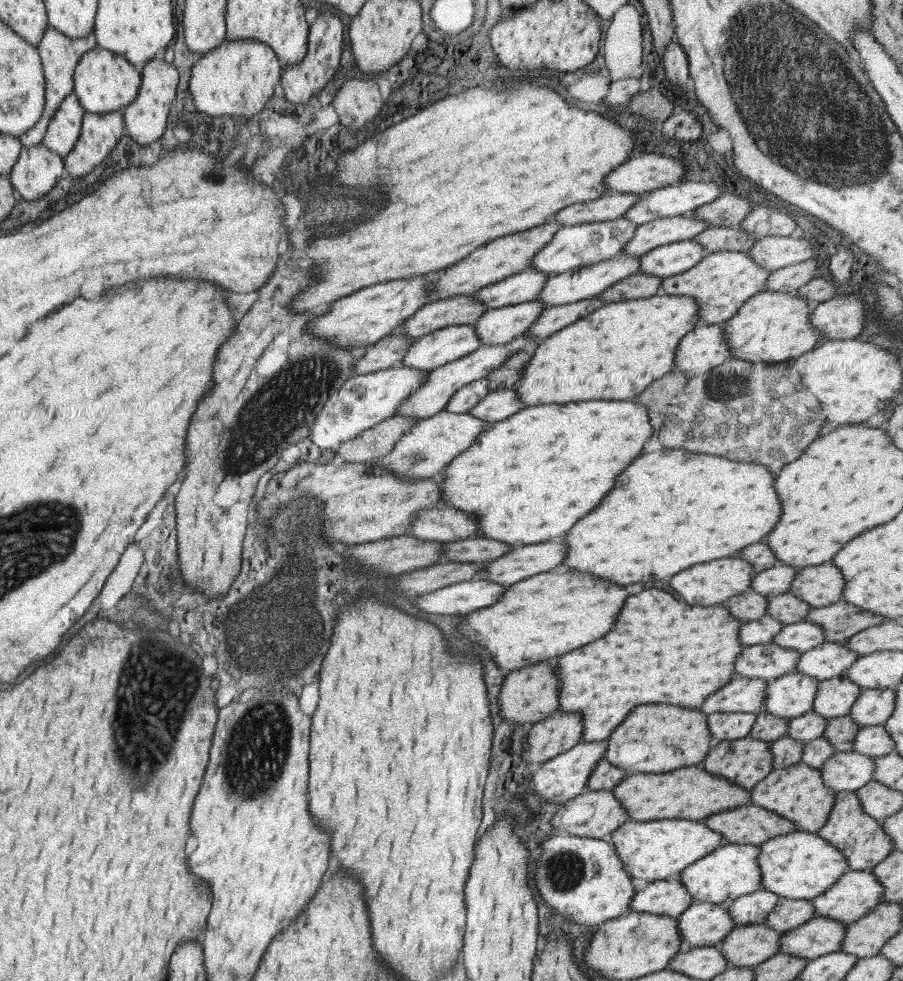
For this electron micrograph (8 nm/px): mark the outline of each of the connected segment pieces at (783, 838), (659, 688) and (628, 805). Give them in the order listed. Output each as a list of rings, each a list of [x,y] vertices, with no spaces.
[[[795,830],[763,841],[758,847],[756,863],[760,870],[760,888],[781,899],[810,901],[848,870],[844,856],[813,832]]]
[[[655,588],[629,596],[607,636],[574,648],[552,661],[558,678],[558,711],[578,712],[582,718],[580,742],[595,742],[606,740],[633,706],[657,702],[683,708],[699,706],[709,694],[735,676],[734,660],[742,649],[737,636],[741,623],[743,621],[731,616],[724,605],[697,608]]]
[[[690,766],[665,774],[626,774],[612,789],[612,795],[626,810],[629,821],[679,819],[701,821],[709,815],[750,804],[749,791],[720,776],[708,774],[699,766]]]

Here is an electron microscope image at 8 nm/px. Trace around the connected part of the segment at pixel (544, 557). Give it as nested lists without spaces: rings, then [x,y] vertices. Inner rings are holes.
[[[562,539],[513,546],[498,559],[484,563],[478,578],[510,585],[527,577],[558,569],[566,553]]]

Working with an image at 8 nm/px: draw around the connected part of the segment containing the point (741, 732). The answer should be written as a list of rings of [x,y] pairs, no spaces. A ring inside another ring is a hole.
[[[712,712],[706,715],[707,728],[710,732],[710,744],[716,745],[723,740],[735,740],[747,736],[756,713],[751,712]]]

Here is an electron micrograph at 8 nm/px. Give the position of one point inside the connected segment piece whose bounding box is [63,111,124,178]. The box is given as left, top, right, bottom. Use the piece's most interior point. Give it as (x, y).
(99, 133)

